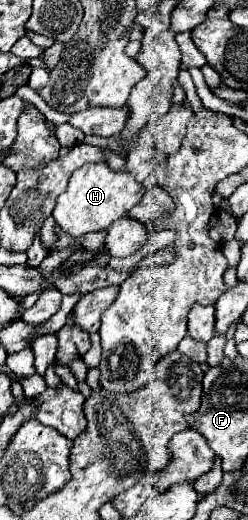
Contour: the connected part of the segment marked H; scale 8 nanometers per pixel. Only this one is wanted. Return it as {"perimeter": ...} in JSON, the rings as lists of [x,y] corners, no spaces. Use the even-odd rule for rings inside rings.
{"perimeter":[[[86,163],[72,173],[68,189],[56,199],[56,209],[52,215],[64,233],[80,239],[86,233],[106,231],[114,221],[126,217],[142,195],[144,185],[140,185],[128,171],[116,173],[106,163]]]}

